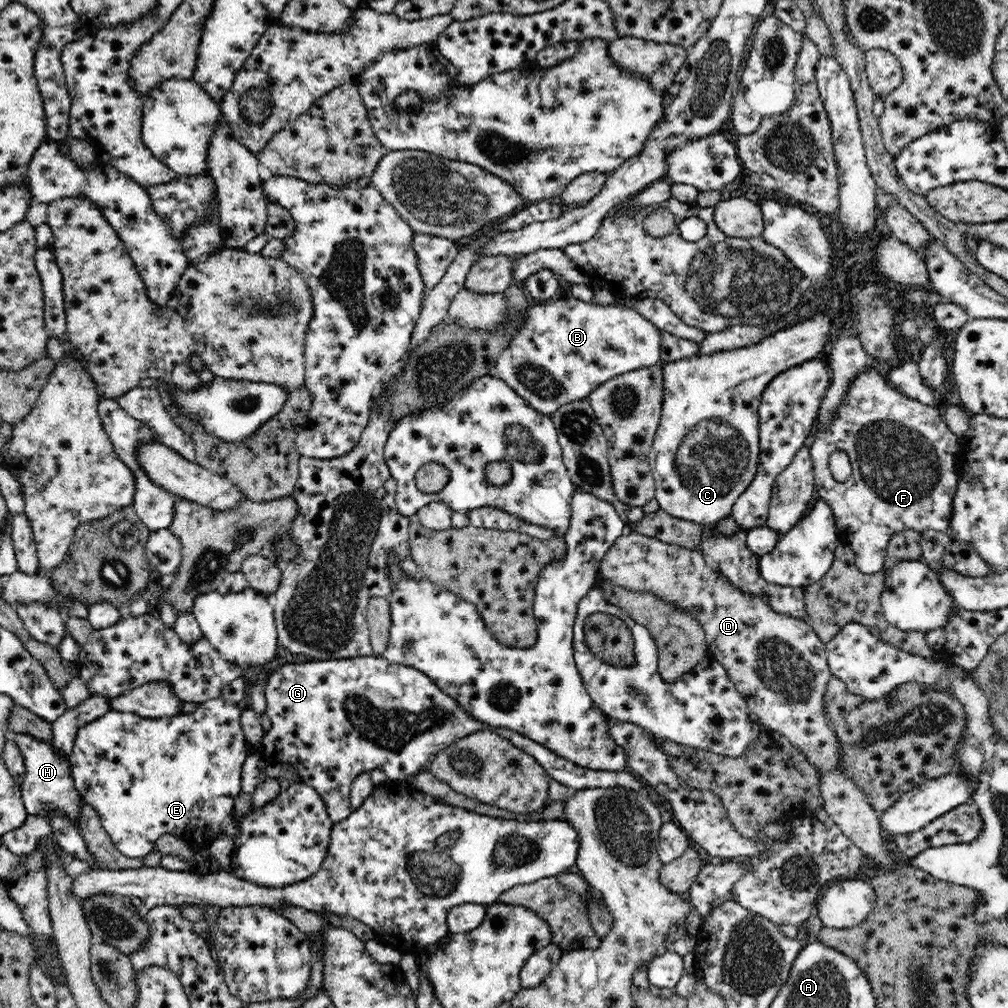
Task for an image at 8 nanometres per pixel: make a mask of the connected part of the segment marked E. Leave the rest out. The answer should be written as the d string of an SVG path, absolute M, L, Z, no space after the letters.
M222 697L200 703L192 713L183 713L173 717L162 718L142 718L131 711L108 710L100 715L96 720L85 723L76 730L73 740L72 754L68 757L70 761L71 775L76 787L86 803L96 809L100 817L101 824L105 832L110 836L116 848L129 859L145 857L154 850L156 840L164 834L172 834L179 837L195 850L208 849L212 841L216 838L227 837L236 838L240 834L239 822L234 817L234 800L242 792L242 766L246 760L248 752L248 740L242 731L242 721L240 721L240 709L242 705L226 702Z

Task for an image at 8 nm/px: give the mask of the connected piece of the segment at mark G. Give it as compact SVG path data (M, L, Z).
M376 653L370 656L343 658L332 660L306 660L293 661L291 663L284 663L277 667L274 672L269 675L265 684L265 698L267 709L265 713L270 718L271 728L265 733L261 742L263 750L261 755L263 759L269 764L288 763L296 769L300 775L301 781L311 786L323 798L324 804L327 806L327 811L332 822L337 823L343 821L353 810L350 807L351 788L355 778L362 773L370 773L374 768L383 770L389 778L390 782L399 782L404 784L408 776L415 775L421 771L422 766L426 766L428 762L450 746L455 740L467 737L469 734L485 729L484 724L468 716L464 709L460 708L460 704L449 697L442 691L434 682L432 678L428 678L426 674L409 666L400 666L398 663L390 662L383 656Z

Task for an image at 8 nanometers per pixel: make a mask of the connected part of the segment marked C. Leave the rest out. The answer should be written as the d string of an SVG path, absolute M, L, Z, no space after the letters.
M818 312L809 319L780 329L762 341L732 351L717 351L700 360L663 364L661 419L648 453L659 508L673 517L711 525L731 514L733 504L751 484L759 464L759 404L763 392L778 373L816 359L832 340L838 316Z

